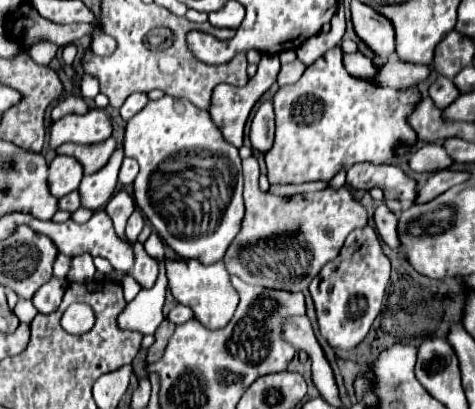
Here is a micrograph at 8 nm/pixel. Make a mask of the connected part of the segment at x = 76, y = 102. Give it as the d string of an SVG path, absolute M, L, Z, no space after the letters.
M72 96L72 98L64 98L60 100L54 110L52 110L52 122L56 122L58 118L66 116L66 114L86 114L90 110L90 106L86 104L84 98L80 96Z

